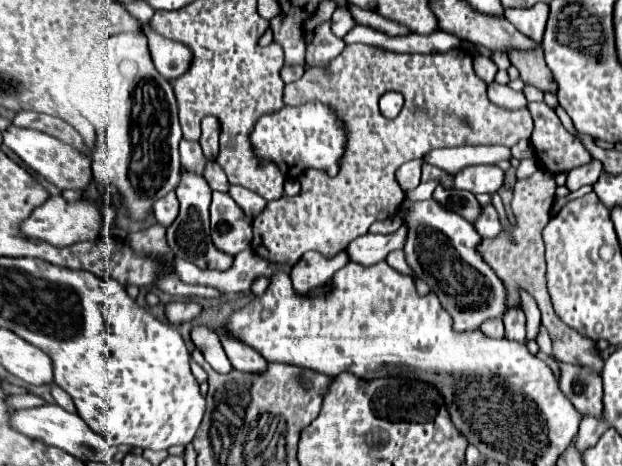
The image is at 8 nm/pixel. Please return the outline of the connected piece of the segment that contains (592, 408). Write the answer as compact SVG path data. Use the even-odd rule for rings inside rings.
M560 364L560 390L580 414L602 418L604 404L600 374L580 366Z

